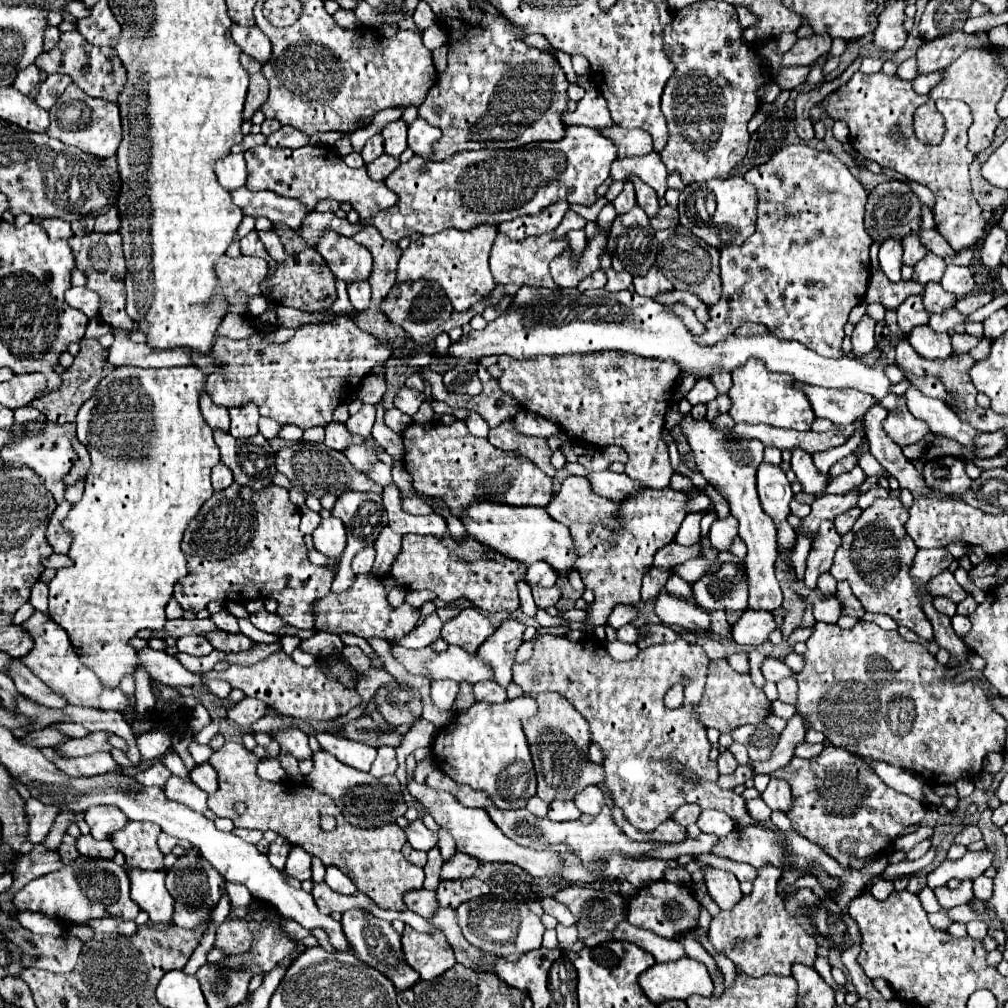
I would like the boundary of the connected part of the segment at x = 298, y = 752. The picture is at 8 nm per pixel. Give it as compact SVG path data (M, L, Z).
M283 727L279 735L271 735L271 737L279 743L281 753L285 755L293 755L297 759L307 759L313 755L307 743L307 733L303 733L299 727Z

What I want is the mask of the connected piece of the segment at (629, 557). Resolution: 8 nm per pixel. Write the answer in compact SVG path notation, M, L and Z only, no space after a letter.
M671 487L665 489L645 489L635 497L621 501L621 527L623 531L609 531L607 527L599 525L583 525L573 523L569 527L575 549L579 557L585 561L577 561L575 567L585 583L587 589L595 593L593 605L585 609L585 633L593 633L597 625L607 623L607 615L613 611L615 605L637 605L641 601L641 579L647 567L653 565L655 553L675 539L679 525L687 515L687 503L691 495L683 491L675 491Z

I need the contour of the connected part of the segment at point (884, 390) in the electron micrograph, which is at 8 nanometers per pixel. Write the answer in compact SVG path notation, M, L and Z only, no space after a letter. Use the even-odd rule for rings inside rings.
M521 287L515 295L515 307L505 315L497 317L483 331L469 331L459 341L451 343L447 357L451 359L481 359L489 355L511 355L515 359L529 359L537 355L563 355L563 353L593 353L593 351L627 351L639 357L653 359L673 359L681 363L687 373L697 373L699 379L711 377L717 371L735 371L745 365L749 357L763 359L769 371L789 373L809 385L831 387L831 389L857 389L861 393L873 395L879 405L889 411L897 409L899 397L889 393L891 381L883 373L883 363L877 367L867 367L851 357L827 359L817 355L799 343L779 341L777 337L753 335L737 337L713 345L699 347L693 341L693 333L685 329L681 319L665 311L665 305L653 299L641 297L637 293L619 291L609 293L605 289L589 289L581 293L579 289L533 289Z

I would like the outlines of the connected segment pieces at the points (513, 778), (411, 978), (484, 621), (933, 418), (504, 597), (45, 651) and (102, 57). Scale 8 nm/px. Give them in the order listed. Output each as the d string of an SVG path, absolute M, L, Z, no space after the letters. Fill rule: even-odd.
M523 695L505 703L475 703L463 713L457 713L449 725L437 731L433 753L435 765L453 781L483 789L499 809L523 809L527 799L535 795L535 769L529 753L527 737L521 721L533 717L537 703Z
M351 909L351 911L345 911L345 913L343 913L341 925L343 925L343 931L345 931L347 939L349 939L349 945L351 945L353 953L355 953L363 963L375 967L375 969L381 971L387 979L391 979L397 991L405 991L407 987L411 987L411 985L415 985L415 983L419 981L419 973L413 971L413 969L405 963L405 959L403 959L401 937L399 937L397 931L391 927L391 923L373 917L369 911Z
M463 609L455 619L443 625L443 639L449 645L459 645L467 653L475 653L479 645L495 631L489 619L477 609Z
M909 387L905 397L913 417L925 421L931 427L931 433L955 439L957 443L969 449L975 447L973 439L979 435L979 431L975 431L975 427L971 427L969 423L963 423L951 409L947 409L947 405L941 399L925 397L915 387Z
M445 533L443 537L403 535L403 549L389 567L389 571L383 575L381 583L383 587L387 587L387 593L395 585L409 591L429 589L445 603L453 603L465 597L467 601L473 603L473 607L495 613L495 611L519 609L517 583L525 581L523 575L527 575L527 567L523 567L523 563L515 563L515 559L505 559L505 555L485 549L483 543L471 539L471 535L467 533L461 543L457 543L451 537L451 533ZM463 555L485 555L485 557L477 561L463 561Z
M35 611L25 623L23 631L27 631L35 643L35 647L23 655L21 663L31 669L33 675L37 675L47 687L51 687L55 693L63 695L71 705L83 705L83 707L95 707L95 709L115 709L115 711L125 711L129 707L129 699L121 689L107 689L101 687L97 675L85 667L79 657L75 655L67 633L53 623L45 613Z
M71 31L71 33L61 33L59 43L49 51L49 53L41 53L39 59L35 61L35 65L39 67L39 71L47 71L47 75L51 73L59 73L59 75L69 75L73 79L73 83L85 91L89 97L99 97L111 103L117 103L119 93L123 91L123 83L127 81L127 71L121 63L121 59L117 57L115 49L111 47L97 47L87 43L87 39L83 39L83 35L79 35L79 31Z

